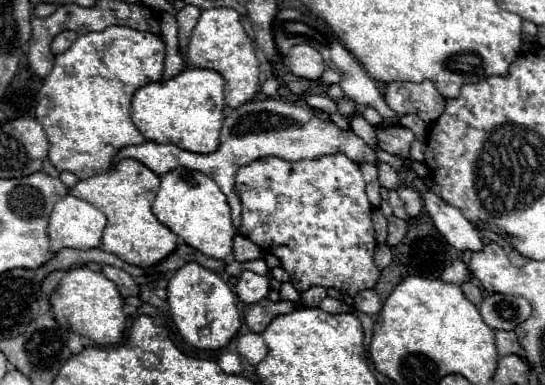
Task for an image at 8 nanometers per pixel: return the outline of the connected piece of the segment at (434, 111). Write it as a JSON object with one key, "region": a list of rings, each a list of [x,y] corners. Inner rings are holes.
{"region":[[[424,80],[420,84],[414,82],[390,82],[386,84],[384,90],[384,98],[386,104],[396,112],[396,114],[418,114],[424,122],[434,122],[440,114],[442,114],[442,96],[440,92],[434,88],[434,84],[430,80]]]}

